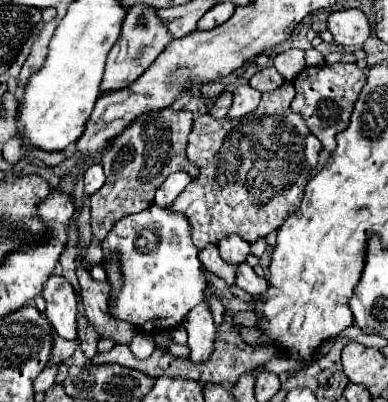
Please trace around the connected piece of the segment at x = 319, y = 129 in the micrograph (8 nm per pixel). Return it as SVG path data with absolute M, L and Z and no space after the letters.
M324 64L316 68L306 68L294 78L296 96L292 100L292 110L304 118L310 132L322 142L324 150L334 152L334 146L336 146L334 136L346 128L352 106L364 82L366 82L366 76L356 64L334 64L334 66Z

